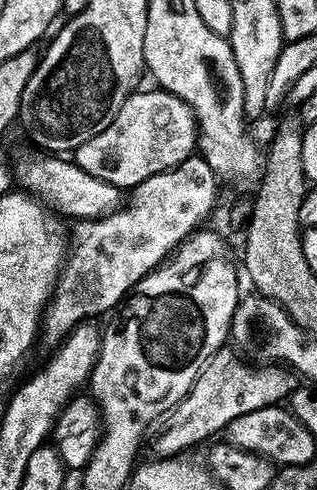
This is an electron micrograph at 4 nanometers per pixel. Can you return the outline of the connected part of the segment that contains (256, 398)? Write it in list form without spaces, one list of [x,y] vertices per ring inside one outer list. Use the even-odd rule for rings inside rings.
[[[209,363],[200,370],[188,394],[169,413],[170,425],[154,440],[154,448],[158,451],[155,453],[159,457],[175,457],[201,440],[209,441],[214,438],[209,436],[214,436],[217,432],[218,435],[225,433],[226,427],[240,418],[240,414],[277,405],[285,401],[300,384],[299,377],[282,366],[264,366],[268,368],[262,368],[259,372],[246,364],[230,364],[219,372],[214,372],[214,367],[213,363]]]

